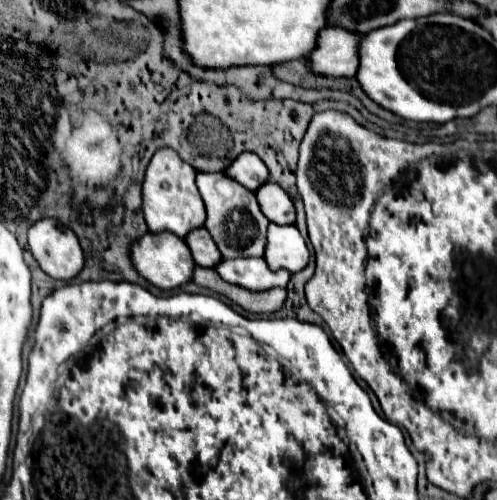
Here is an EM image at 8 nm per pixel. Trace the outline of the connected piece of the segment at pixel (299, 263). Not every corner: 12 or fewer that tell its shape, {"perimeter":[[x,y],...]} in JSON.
{"perimeter":[[268,225],[264,259],[298,273],[308,247],[296,225]]}

